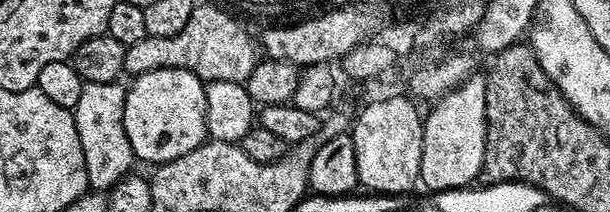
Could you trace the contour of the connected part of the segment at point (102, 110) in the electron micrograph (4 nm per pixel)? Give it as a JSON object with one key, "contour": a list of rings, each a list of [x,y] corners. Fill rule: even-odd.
{"contour":[[[85,82],[82,97],[75,108],[76,127],[82,140],[82,156],[86,156],[86,168],[89,179],[100,186],[111,188],[125,177],[134,163],[134,155],[130,148],[130,136],[126,136],[124,123],[124,105],[127,89],[120,82],[110,84],[90,84]]]}

